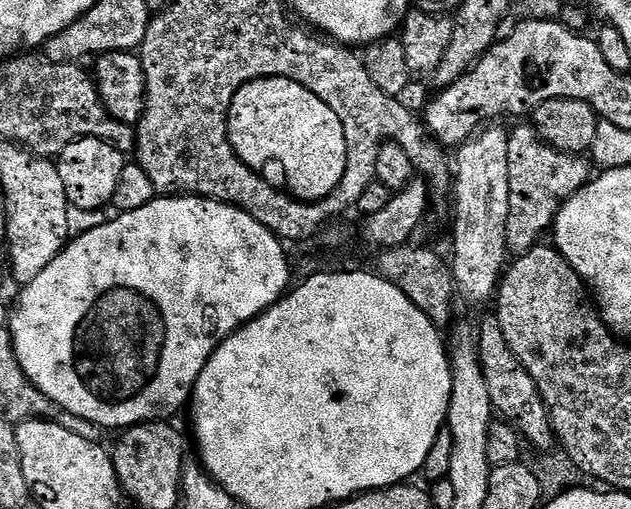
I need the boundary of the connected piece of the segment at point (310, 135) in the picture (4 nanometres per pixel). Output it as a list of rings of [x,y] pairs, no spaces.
[[[259,78],[243,85],[231,102],[227,132],[239,159],[255,171],[262,172],[267,165],[279,163],[290,194],[303,202],[327,199],[345,175],[348,143],[345,141],[344,123],[325,101],[321,101],[318,92],[291,78]]]

